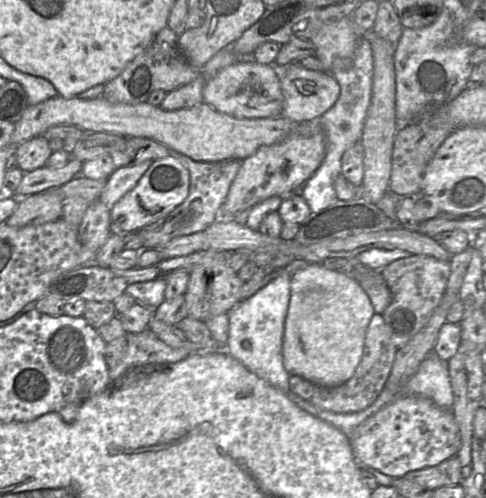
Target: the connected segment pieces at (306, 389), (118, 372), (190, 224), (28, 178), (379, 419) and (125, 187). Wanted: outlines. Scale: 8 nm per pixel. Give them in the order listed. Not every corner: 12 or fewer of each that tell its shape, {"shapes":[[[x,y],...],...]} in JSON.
{"shapes":[[[381,314],[367,327],[353,376],[321,387],[290,375],[290,390],[319,409],[357,413],[372,405],[398,348]],[[148,328],[127,334],[124,358],[110,380],[132,368],[171,364],[190,355],[172,348]],[[242,160],[200,162],[186,199],[138,230],[143,249],[204,231],[221,208]],[[75,158],[60,168],[24,173],[20,199],[58,188],[81,173]],[[402,396],[357,426],[361,467],[399,479],[456,457],[452,409]],[[153,163],[117,168],[98,200],[112,208]]]}

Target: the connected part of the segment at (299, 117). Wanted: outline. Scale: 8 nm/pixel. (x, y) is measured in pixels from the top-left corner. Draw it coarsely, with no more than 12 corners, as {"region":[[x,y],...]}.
{"region":[[298,62],[278,69],[280,116],[295,123],[320,118],[340,86],[330,73]]}

